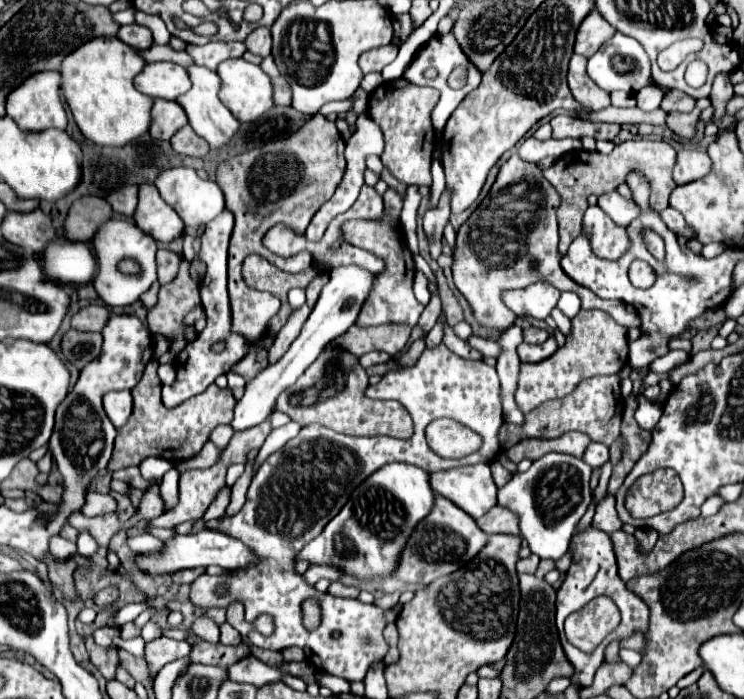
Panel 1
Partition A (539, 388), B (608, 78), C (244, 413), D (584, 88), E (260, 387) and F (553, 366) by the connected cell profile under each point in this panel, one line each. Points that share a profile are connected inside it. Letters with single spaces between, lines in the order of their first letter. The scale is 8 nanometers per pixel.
A F
B
C E
D

